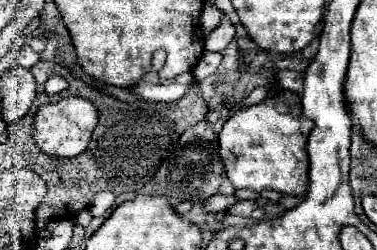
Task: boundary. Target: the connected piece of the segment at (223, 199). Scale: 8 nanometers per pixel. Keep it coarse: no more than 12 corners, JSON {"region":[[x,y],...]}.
{"region":[[212,196],[204,202],[206,214],[224,212],[234,196]]}

